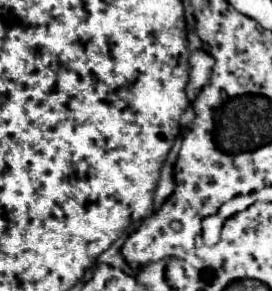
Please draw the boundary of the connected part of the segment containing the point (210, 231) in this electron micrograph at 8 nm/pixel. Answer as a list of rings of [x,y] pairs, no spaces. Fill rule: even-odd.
[[[219,213],[203,219],[202,237],[207,245],[214,245],[219,242],[224,222],[225,219]]]

